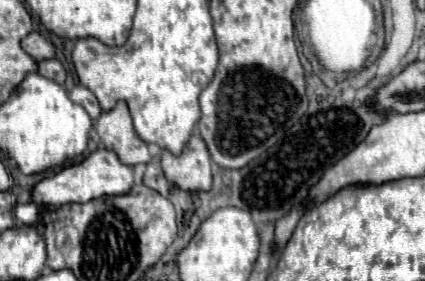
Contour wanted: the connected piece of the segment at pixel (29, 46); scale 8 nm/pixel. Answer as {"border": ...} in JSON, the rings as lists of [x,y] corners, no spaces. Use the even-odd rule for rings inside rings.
{"border":[[[32,31],[30,35],[24,37],[22,41],[22,49],[34,59],[34,61],[44,61],[44,59],[52,59],[54,57],[54,45],[40,33]]]}

